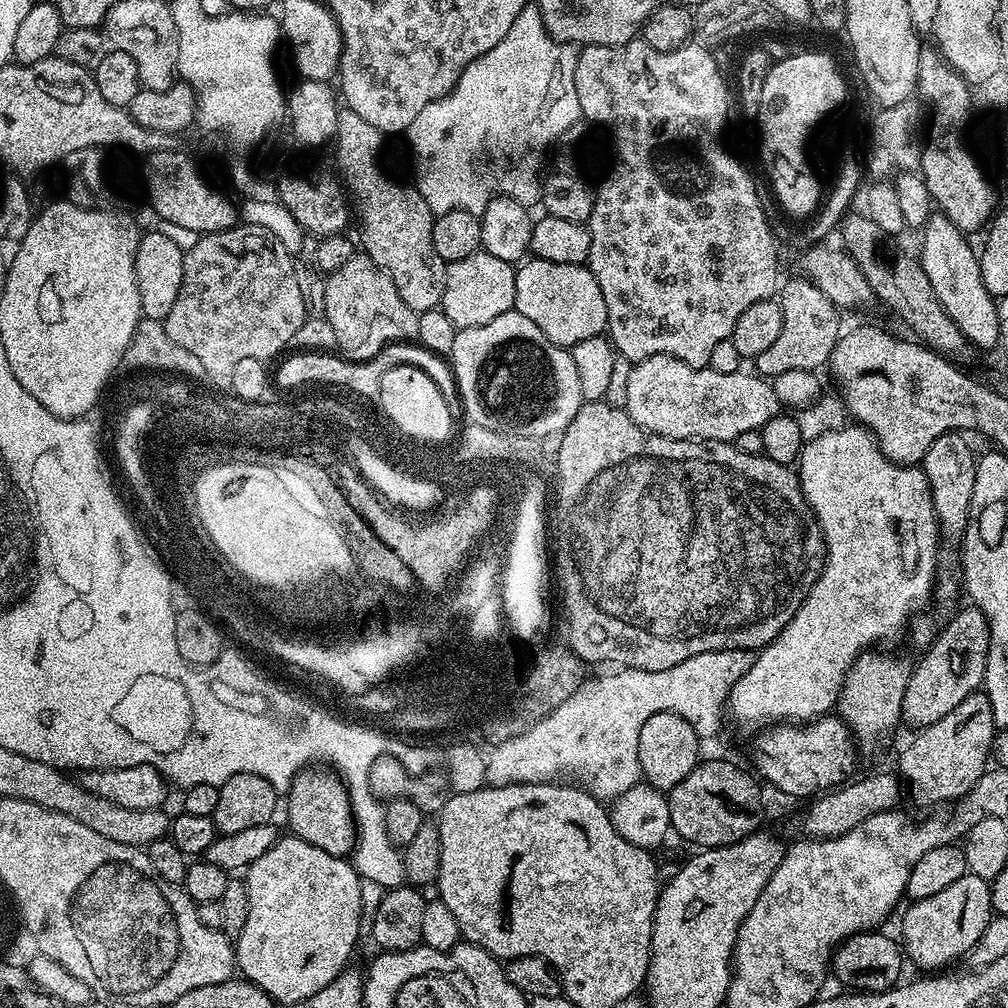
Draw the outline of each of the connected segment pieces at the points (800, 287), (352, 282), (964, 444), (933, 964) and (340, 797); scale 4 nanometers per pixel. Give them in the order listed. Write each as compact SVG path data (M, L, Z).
M803 278L783 281L778 292L782 306L782 331L774 346L762 350L762 354L754 357L755 371L765 378L773 378L786 370L820 370L832 359L832 351L842 335L840 316L836 305L818 290L810 281Z
M353 255L352 259L346 262L346 266L342 266L337 272L331 273L325 280L328 281L324 284L324 311L322 311L322 316L328 320L331 329L334 330L337 339L335 347L347 359L372 362L376 360L375 356L387 344L392 344L395 340L410 340L410 342L416 340L418 313L412 310L410 306L406 306L391 278L367 255Z
M959 431L942 434L942 438L934 438L934 442L930 442L930 450L926 450L922 461L932 491L936 521L940 523L940 531L945 541L959 541L968 524L970 494L974 494L974 474L978 459L977 453L972 453L968 440L969 437Z
M971 874L958 878L958 882L950 882L946 890L938 890L938 894L930 894L930 898L912 900L909 905L900 924L902 951L911 963L913 960L920 968L936 968L932 970L947 969L944 967L959 956L960 959L967 957L994 915L989 881Z
M331 771L307 772L297 775L286 793L291 835L326 850L326 854L347 857L356 846L356 817L352 815L348 785Z

